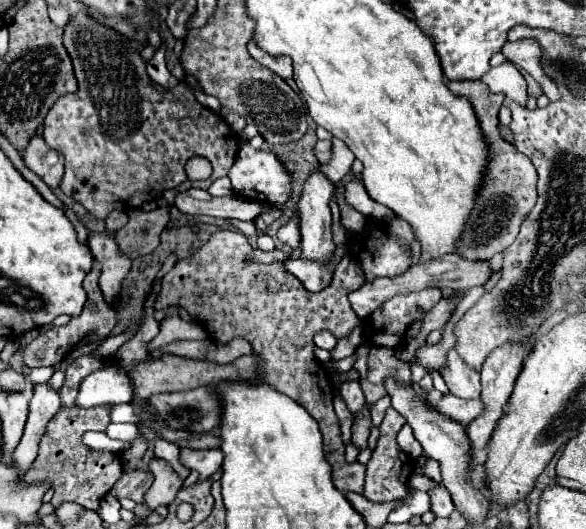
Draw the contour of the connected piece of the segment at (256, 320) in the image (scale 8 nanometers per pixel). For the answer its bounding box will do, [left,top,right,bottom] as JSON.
[154,230,366,494]

